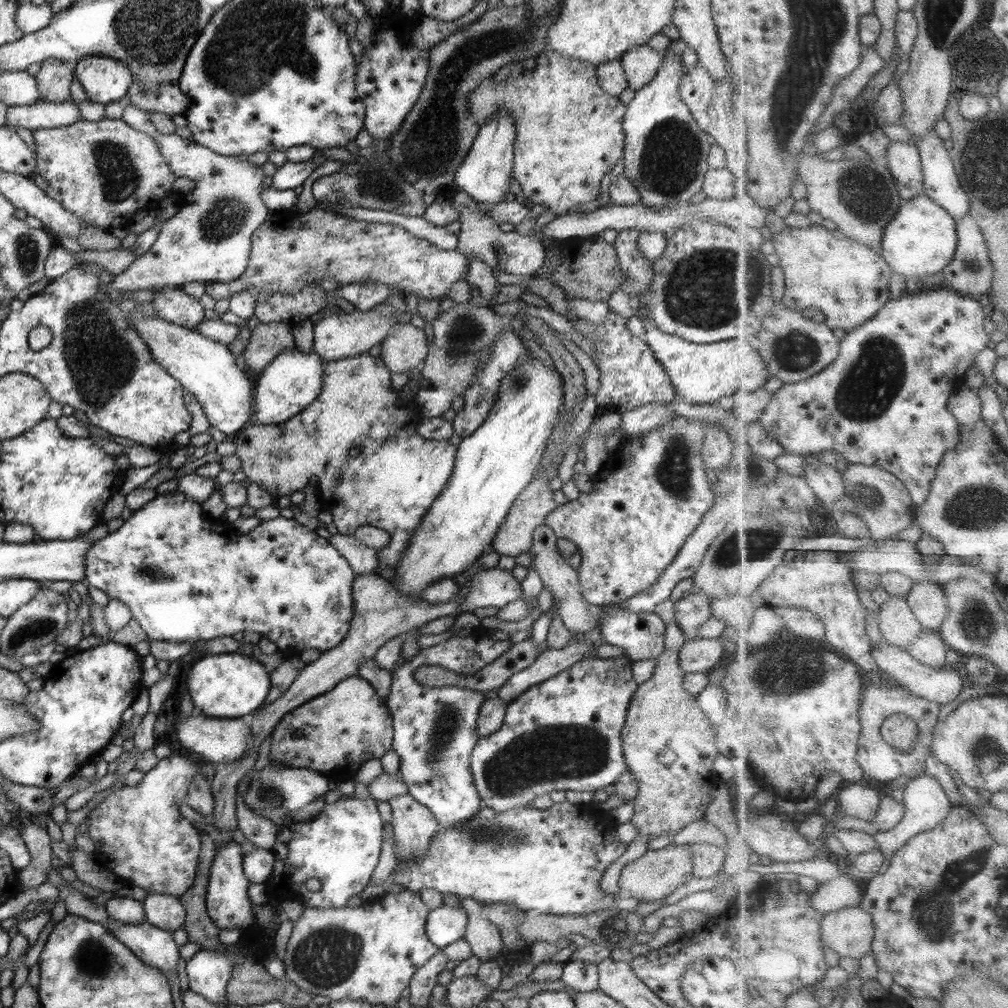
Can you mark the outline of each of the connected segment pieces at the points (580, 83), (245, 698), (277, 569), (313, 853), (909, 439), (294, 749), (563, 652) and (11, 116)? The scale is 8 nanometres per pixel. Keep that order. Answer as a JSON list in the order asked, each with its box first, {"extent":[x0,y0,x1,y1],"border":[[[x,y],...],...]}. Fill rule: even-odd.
[{"extent":[468,50,627,218],"border":[[[544,50],[536,56],[537,66],[533,70],[526,70],[522,76],[518,78],[512,78],[510,82],[492,82],[492,76],[486,78],[468,98],[468,109],[470,113],[474,115],[474,120],[478,123],[478,128],[482,127],[488,117],[498,111],[498,109],[508,109],[514,115],[514,125],[516,125],[516,134],[514,134],[514,158],[513,158],[513,177],[520,183],[522,187],[522,193],[528,201],[532,201],[535,205],[544,205],[549,208],[550,211],[557,213],[557,218],[568,214],[572,214],[572,208],[586,204],[588,202],[596,201],[601,194],[601,182],[606,178],[606,175],[610,170],[612,171],[622,158],[622,152],[624,150],[624,129],[622,129],[622,118],[624,118],[627,111],[626,104],[620,101],[618,96],[610,96],[602,90],[602,86],[598,84],[598,78],[596,76],[597,67],[594,64],[588,64],[588,62],[580,62],[580,60],[574,60],[574,58],[566,58],[554,50]]]},{"extent":[185,653,271,718],"border":[[[240,653],[193,657],[185,681],[195,713],[214,718],[245,718],[255,713],[263,706],[271,688],[266,666],[253,656]]]},{"extent":[84,491,356,656],"border":[[[174,491],[164,495],[156,495],[154,500],[147,502],[140,510],[133,511],[115,532],[108,533],[104,538],[96,540],[86,554],[84,580],[88,585],[95,586],[112,598],[118,598],[132,610],[132,618],[140,624],[149,640],[161,640],[170,643],[194,643],[197,640],[212,640],[220,636],[232,636],[243,632],[248,638],[266,637],[274,642],[280,652],[299,656],[304,651],[326,652],[335,648],[347,636],[350,621],[354,616],[354,600],[352,585],[356,574],[348,561],[332,546],[332,543],[320,537],[312,530],[294,520],[292,515],[280,516],[269,521],[262,521],[248,534],[240,534],[232,523],[208,518],[202,510],[202,504],[189,499],[184,493]]]},{"extent":[252,797,384,908],"border":[[[340,797],[335,804],[326,804],[319,815],[309,820],[290,818],[282,808],[264,812],[252,810],[278,826],[276,842],[271,849],[275,856],[274,868],[265,883],[271,898],[298,900],[306,907],[338,908],[346,906],[348,899],[368,886],[382,852],[384,821],[374,798],[349,797]],[[309,878],[320,880],[320,891],[306,888],[304,881]]]},{"extent":[759,285,992,506],"border":[[[946,285],[940,288],[912,290],[904,298],[893,299],[877,317],[866,322],[866,325],[856,327],[848,332],[842,340],[841,357],[828,369],[822,370],[820,374],[816,374],[816,376],[802,382],[784,383],[780,390],[774,394],[770,406],[767,406],[766,412],[764,412],[764,416],[760,418],[759,422],[772,434],[772,437],[778,439],[784,445],[787,453],[808,456],[811,453],[818,455],[824,451],[833,451],[834,453],[842,453],[849,464],[879,466],[884,470],[893,472],[898,475],[898,478],[906,482],[918,506],[926,504],[928,497],[932,494],[934,481],[937,480],[938,469],[942,462],[945,461],[946,454],[949,454],[950,450],[957,448],[960,441],[962,441],[962,425],[953,411],[950,410],[950,396],[956,393],[957,389],[962,385],[966,372],[976,364],[976,358],[980,356],[980,352],[986,350],[988,342],[989,344],[992,342],[990,331],[986,330],[987,320],[985,307],[980,304],[978,299],[958,292],[958,290],[952,290]]]},{"extent":[269,675,393,776],"border":[[[358,675],[342,680],[327,694],[302,703],[302,706],[286,714],[273,731],[269,758],[282,760],[288,767],[312,769],[335,776],[336,772],[345,770],[352,764],[360,768],[367,760],[381,758],[392,748],[392,743],[393,721],[387,702]]]},{"extent":[498,641,595,704],"border":[[[581,641],[576,642],[576,644],[570,644],[565,648],[549,648],[542,655],[538,655],[532,665],[514,674],[508,680],[508,683],[498,689],[498,698],[504,703],[510,704],[532,686],[544,683],[547,679],[567,670],[576,662],[589,658],[587,654],[589,654],[589,650],[593,646],[595,644]]]},{"extent":[6,100,83,130],"border":[[[46,100],[38,101],[38,103],[34,103],[28,106],[11,106],[6,109],[6,127],[10,127],[12,129],[16,129],[17,126],[20,128],[28,128],[28,130],[38,130],[42,128],[54,128],[54,127],[65,127],[74,123],[74,121],[83,120],[80,115],[80,110],[76,103],[72,100],[68,102],[48,102]]]}]

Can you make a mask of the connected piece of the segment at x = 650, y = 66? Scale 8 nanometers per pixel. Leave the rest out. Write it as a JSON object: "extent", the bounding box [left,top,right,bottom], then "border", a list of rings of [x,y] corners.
{"extent":[620,44,662,91],"border":[[[646,44],[627,50],[620,57],[620,62],[624,66],[628,86],[637,91],[646,86],[658,73],[662,65],[662,56]]]}

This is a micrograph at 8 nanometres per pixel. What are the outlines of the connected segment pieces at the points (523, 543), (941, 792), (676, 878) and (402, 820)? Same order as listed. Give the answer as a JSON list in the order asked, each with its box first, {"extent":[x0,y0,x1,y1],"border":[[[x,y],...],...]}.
[{"extent":[490,472,561,556],"border":[[[546,472],[538,474],[531,483],[516,497],[514,504],[510,507],[506,520],[500,525],[490,549],[502,556],[518,556],[528,553],[532,548],[534,532],[538,525],[544,524],[544,520],[554,509],[561,505],[553,499],[553,491],[550,490],[550,478],[546,478]]]},{"extent":[876,773,953,858],"border":[[[929,773],[924,774],[924,776],[918,776],[918,778],[909,782],[903,792],[903,804],[908,808],[904,820],[896,828],[889,831],[881,831],[876,835],[878,844],[884,848],[886,856],[890,856],[890,858],[918,834],[932,830],[942,824],[953,811],[952,800],[950,800],[948,792],[940,784],[940,780],[937,780]]]},{"extent":[617,844,693,903],"border":[[[670,844],[660,850],[648,849],[643,856],[622,869],[617,886],[622,895],[634,897],[644,903],[661,900],[691,880],[693,860],[690,844]]]},{"extent":[389,794,441,863],"border":[[[408,794],[392,798],[389,803],[398,863],[408,863],[414,857],[422,857],[432,837],[441,828],[435,816]]]}]

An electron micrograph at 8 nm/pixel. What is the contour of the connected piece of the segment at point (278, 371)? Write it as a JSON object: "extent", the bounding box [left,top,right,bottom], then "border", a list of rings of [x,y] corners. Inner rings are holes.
{"extent":[250,347,326,426],"border":[[[295,347],[294,350],[278,354],[254,379],[254,416],[250,424],[268,426],[286,422],[290,417],[300,414],[320,394],[326,362],[313,349],[311,353],[304,353]]]}

